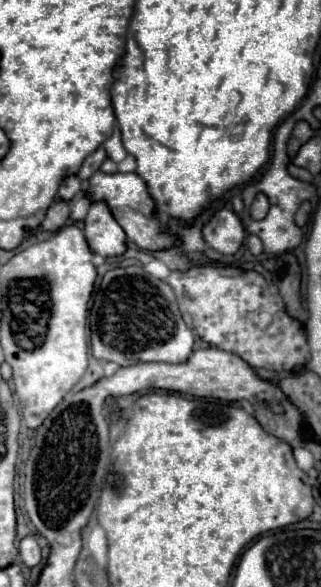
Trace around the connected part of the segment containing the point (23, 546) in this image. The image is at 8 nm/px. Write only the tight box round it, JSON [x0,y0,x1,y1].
[18,535,40,567]

